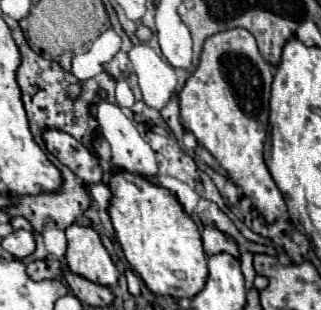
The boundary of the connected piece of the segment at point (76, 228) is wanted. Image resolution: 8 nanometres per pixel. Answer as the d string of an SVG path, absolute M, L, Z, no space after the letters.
M73 223L65 229L67 233L67 265L73 273L83 275L89 281L113 287L117 283L119 271L113 265L101 237L95 229Z

